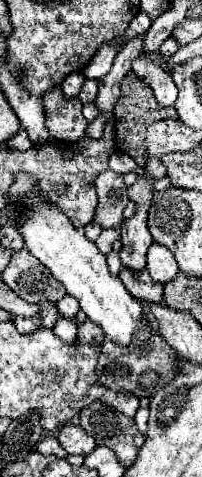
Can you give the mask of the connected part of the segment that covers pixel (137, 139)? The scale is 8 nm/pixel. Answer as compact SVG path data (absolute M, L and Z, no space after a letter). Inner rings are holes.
M129 72L123 80L121 86L121 100L117 102L117 112L115 112L115 132L117 132L117 150L129 154L139 166L145 164L145 128L157 120L163 118L175 118L177 112L175 108L163 108L155 102L153 90L143 84L133 72Z

